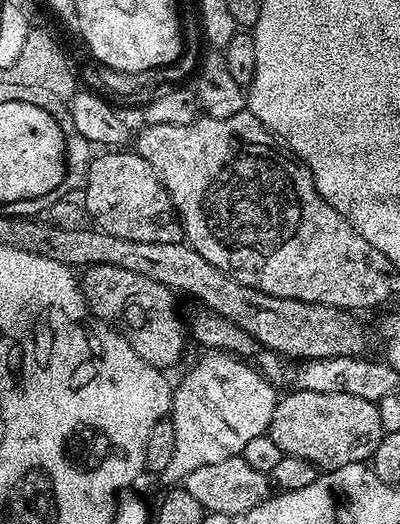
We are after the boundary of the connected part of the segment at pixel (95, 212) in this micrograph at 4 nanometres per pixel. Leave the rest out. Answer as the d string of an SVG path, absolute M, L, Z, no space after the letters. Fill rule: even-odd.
M103 151L99 157L92 156L91 166L88 168L86 186L82 190L87 204L87 216L102 232L117 235L121 239L133 239L137 243L173 243L180 240L181 226L179 215L171 203L171 196L161 183L157 171L145 163L138 153L128 151Z

